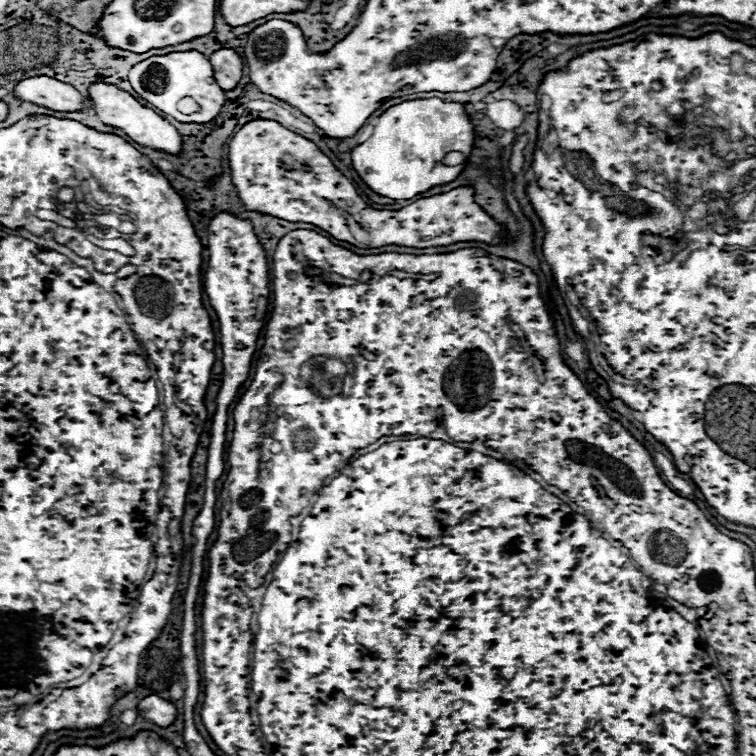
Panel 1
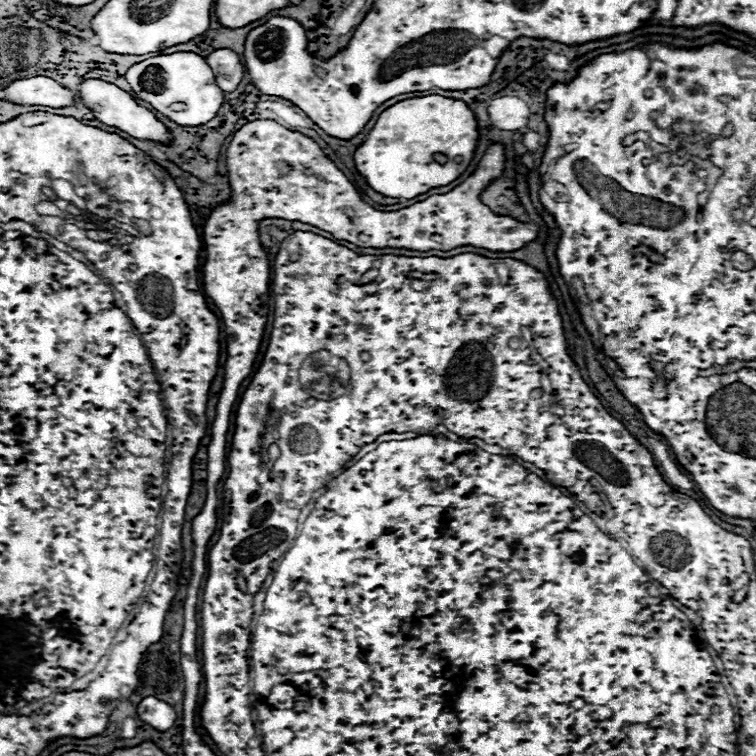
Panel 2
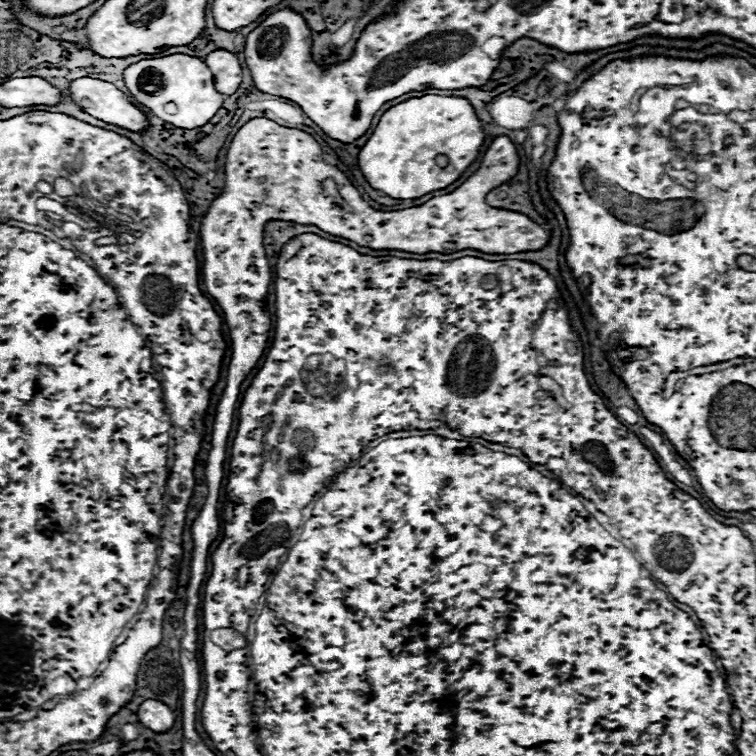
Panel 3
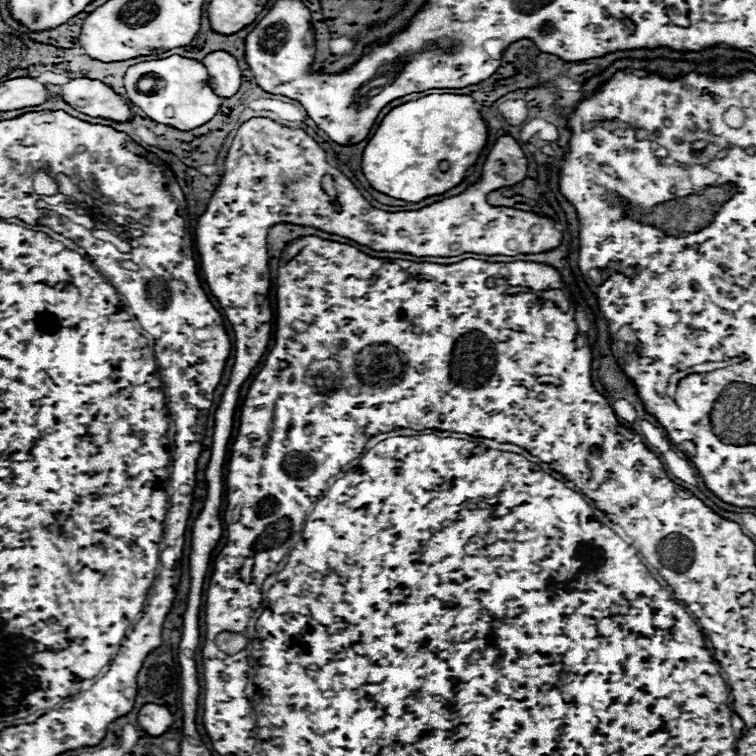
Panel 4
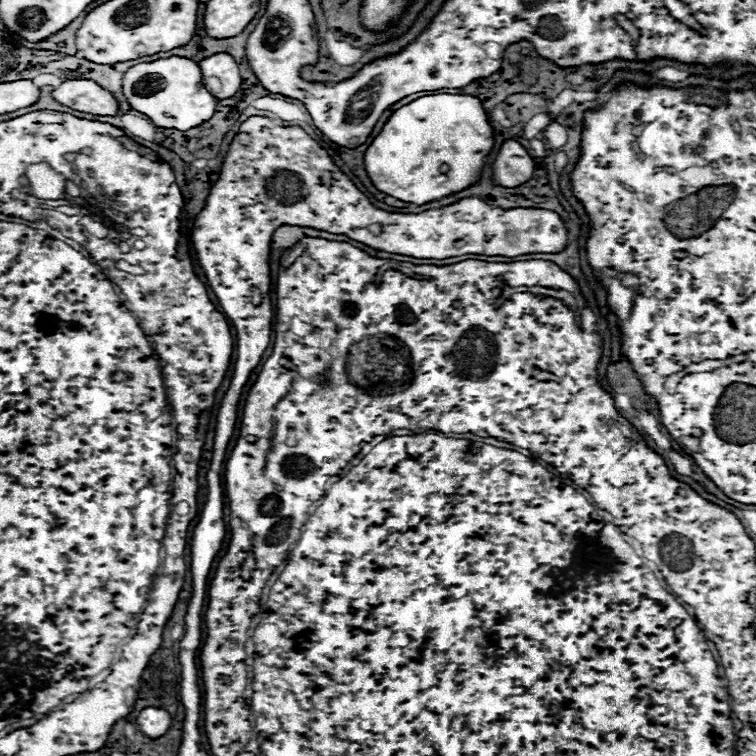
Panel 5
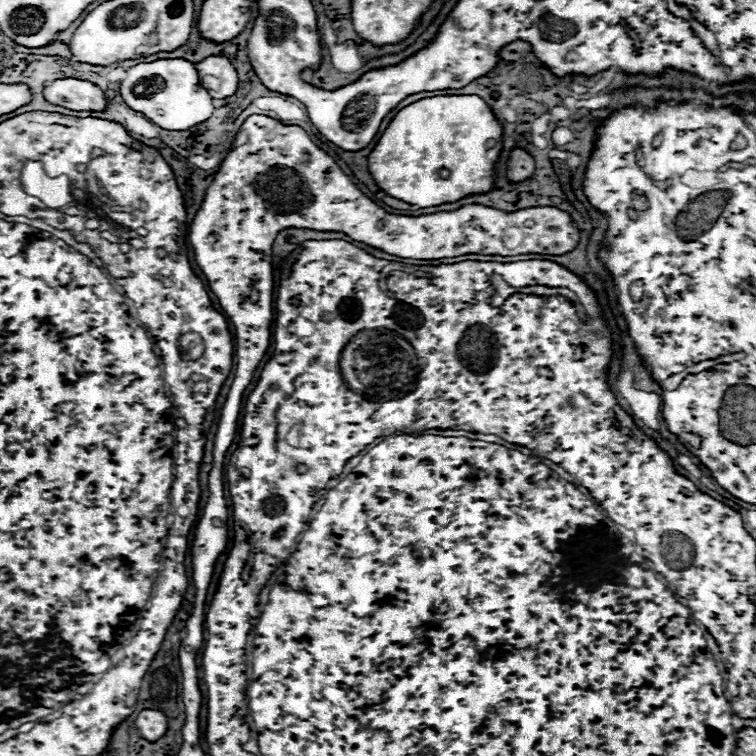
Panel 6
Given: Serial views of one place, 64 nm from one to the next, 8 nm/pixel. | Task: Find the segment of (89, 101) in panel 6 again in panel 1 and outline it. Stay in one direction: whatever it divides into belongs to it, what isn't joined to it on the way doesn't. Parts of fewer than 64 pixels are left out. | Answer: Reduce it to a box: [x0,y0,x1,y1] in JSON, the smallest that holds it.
[88,82,182,154]

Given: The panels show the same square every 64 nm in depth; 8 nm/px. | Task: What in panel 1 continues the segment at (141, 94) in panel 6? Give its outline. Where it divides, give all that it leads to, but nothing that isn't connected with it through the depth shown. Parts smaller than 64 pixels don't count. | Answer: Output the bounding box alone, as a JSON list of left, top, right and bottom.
[128,50,226,124]

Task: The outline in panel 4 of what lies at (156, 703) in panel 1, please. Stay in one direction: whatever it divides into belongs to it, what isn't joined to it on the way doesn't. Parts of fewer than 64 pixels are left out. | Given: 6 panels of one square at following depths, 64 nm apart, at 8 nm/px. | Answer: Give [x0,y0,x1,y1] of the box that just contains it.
[138,704,174,736]

